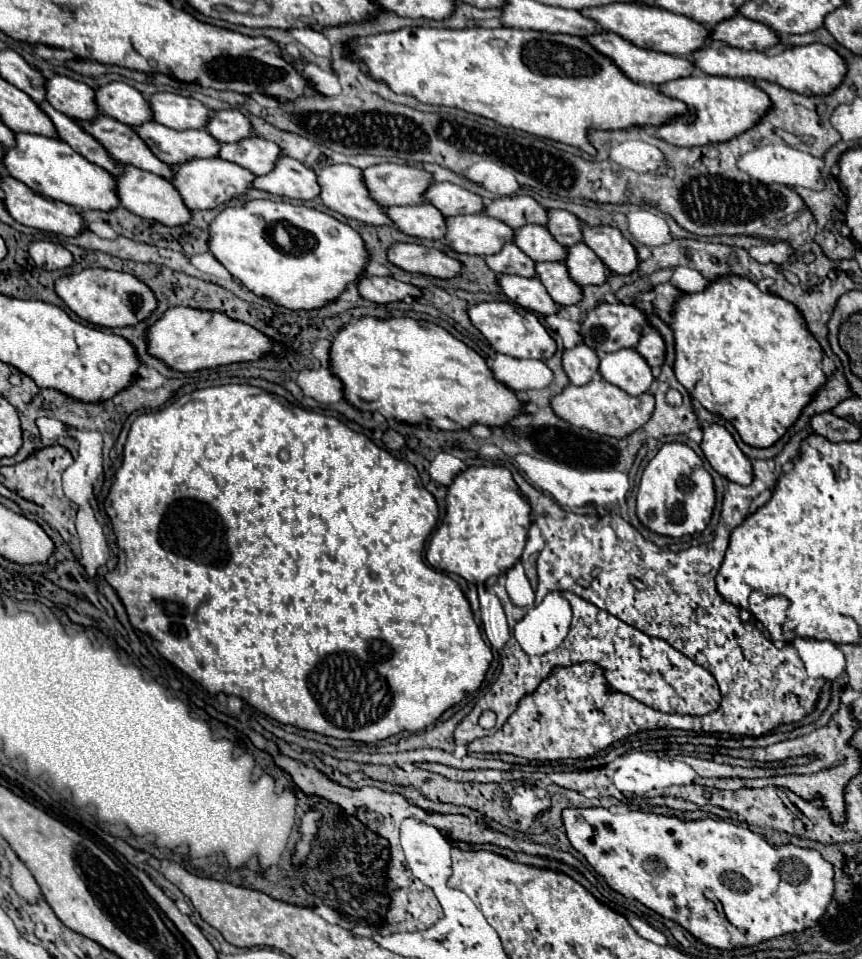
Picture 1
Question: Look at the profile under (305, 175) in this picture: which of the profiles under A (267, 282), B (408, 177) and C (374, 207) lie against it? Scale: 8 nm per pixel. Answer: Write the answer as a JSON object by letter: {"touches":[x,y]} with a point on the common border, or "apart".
{"A":{"touches":[290,200]},"B":"apart","C":{"touches":[318,183]}}

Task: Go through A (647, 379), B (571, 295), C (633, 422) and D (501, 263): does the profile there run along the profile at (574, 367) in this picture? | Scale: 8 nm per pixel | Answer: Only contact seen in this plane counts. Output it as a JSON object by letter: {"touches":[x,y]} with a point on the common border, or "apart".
{"A":{"touches":[598,368]},"B":"apart","C":{"touches":[584,385]},"D":"apart"}

